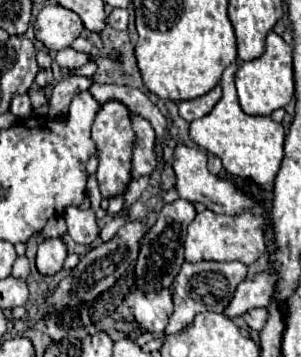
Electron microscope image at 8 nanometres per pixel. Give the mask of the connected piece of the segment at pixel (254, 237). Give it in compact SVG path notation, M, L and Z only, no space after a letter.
M213 211L199 213L193 223L189 225L187 239L185 239L185 261L241 261L251 265L267 251L265 235L263 235L263 219L251 213L243 213L237 217L219 215Z

